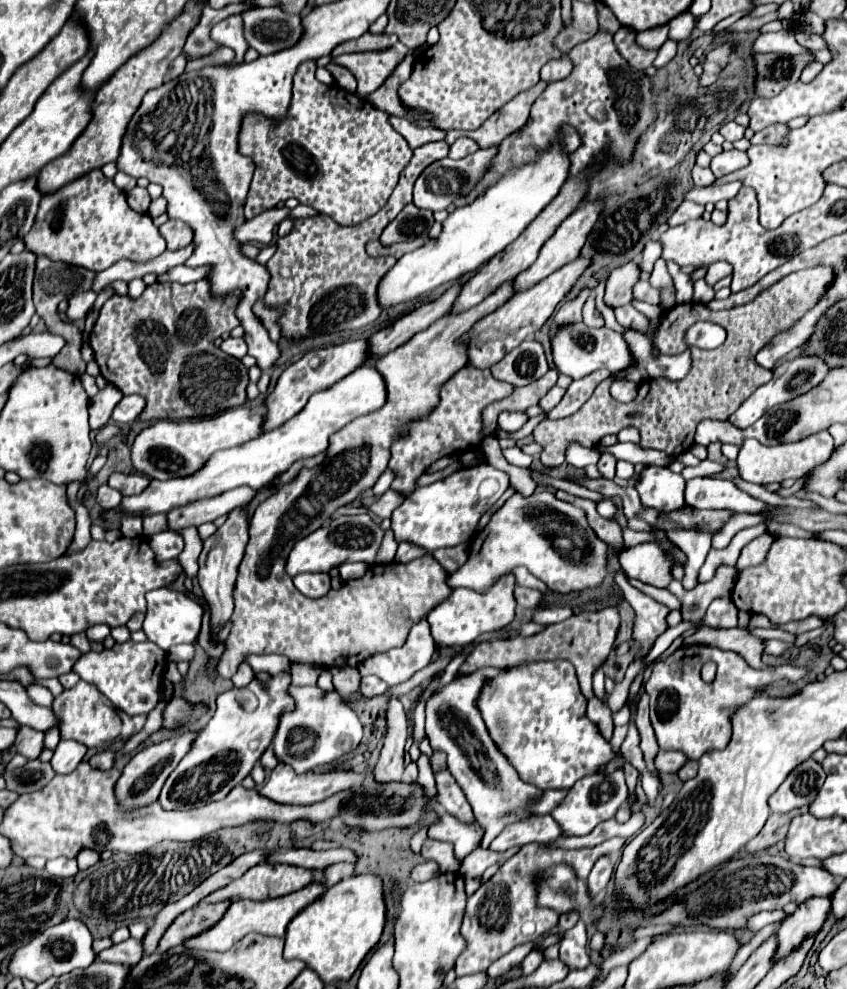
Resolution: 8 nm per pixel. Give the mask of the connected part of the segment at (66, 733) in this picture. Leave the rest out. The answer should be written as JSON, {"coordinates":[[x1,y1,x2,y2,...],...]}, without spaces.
{"coordinates":[[80,681,72,689,64,689,58,697,54,697,52,709,56,709,56,717,60,717,62,739,72,739,84,743,86,747,96,747,96,749,104,747,104,743,110,743,114,739,128,739,136,735,146,721,146,715,130,717,114,707,106,707,106,697,86,681]]}

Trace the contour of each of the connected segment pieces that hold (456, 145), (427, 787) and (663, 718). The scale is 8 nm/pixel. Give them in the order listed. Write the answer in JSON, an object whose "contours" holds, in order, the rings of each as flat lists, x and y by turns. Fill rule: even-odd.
{"contours":[[[460,137,460,139,456,139,456,141,452,143,448,157,450,157,450,159,462,159,462,157,474,153,474,151,478,151,476,141,472,141,472,139,468,139,468,137]],[[421,754,416,763,419,769,417,782,423,787,427,797,429,798,435,797,436,783,428,758,425,755]],[[682,645,666,659,654,663,644,689,650,695,650,721,660,749,682,751,688,759,700,759,708,749,724,749,732,735,730,715,734,707,754,697,758,687,772,683,770,669,752,669,740,655,708,645],[706,661,716,661,718,673,712,683,704,683,700,669]]]}

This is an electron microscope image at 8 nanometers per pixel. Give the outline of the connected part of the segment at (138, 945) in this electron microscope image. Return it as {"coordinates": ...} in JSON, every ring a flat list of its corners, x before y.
{"coordinates":[[130,937,128,941,118,943,118,945,112,945,110,949,102,951,96,959,100,959,100,961,112,961,112,963,122,963,122,965,134,967,142,957,144,957,142,941,136,941,136,939]]}

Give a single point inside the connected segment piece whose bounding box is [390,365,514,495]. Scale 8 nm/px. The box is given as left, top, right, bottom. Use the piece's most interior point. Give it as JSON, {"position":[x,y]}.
{"position":[453,425]}

